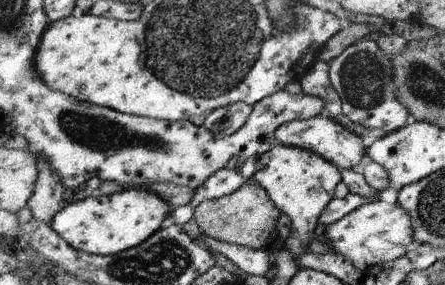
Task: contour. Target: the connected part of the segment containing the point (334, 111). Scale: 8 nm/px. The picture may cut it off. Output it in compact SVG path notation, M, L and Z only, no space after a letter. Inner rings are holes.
M319 59L312 67L304 73L299 82L302 85L302 91L315 97L320 97L326 103L325 114L341 122L347 129L355 126L357 131L365 131L364 128L357 126L349 121L341 111L342 99L331 83L329 77L329 64Z

